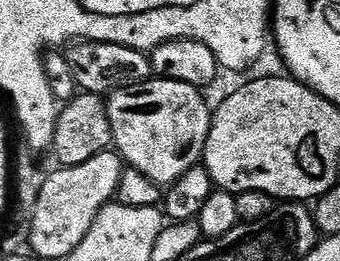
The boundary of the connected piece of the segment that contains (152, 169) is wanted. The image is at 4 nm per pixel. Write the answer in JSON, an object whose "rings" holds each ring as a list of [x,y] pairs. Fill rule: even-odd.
{"rings":[[[163,77],[152,78],[135,87],[126,87],[125,90],[111,93],[105,103],[112,143],[123,157],[124,163],[160,186],[175,184],[189,169],[196,167],[202,161],[213,115],[211,106],[208,106],[203,95],[202,89],[190,86],[187,82],[174,82],[173,79]]]}

